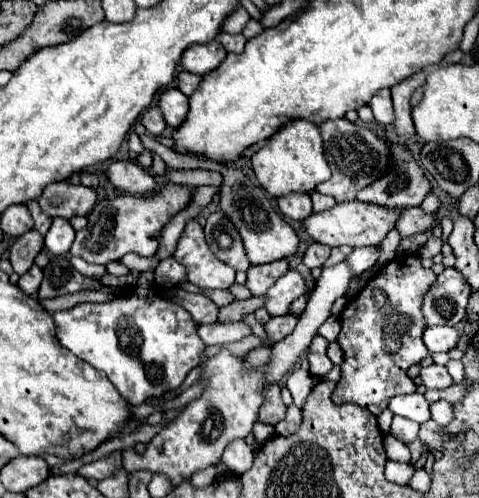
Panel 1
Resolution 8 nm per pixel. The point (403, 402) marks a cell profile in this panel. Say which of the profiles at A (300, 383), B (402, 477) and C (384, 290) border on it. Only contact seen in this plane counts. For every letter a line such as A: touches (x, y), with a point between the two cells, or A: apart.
A: apart
B: apart
C: touches (398, 394)

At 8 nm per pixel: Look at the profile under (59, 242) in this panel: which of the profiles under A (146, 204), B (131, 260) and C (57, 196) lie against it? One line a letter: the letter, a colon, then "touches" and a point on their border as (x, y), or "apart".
A: touches (72, 243)
B: apart
C: touches (61, 218)

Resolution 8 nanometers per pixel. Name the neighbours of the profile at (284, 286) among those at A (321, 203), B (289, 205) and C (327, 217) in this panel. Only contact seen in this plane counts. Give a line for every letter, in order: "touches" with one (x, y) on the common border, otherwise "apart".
A: apart
B: apart
C: apart

